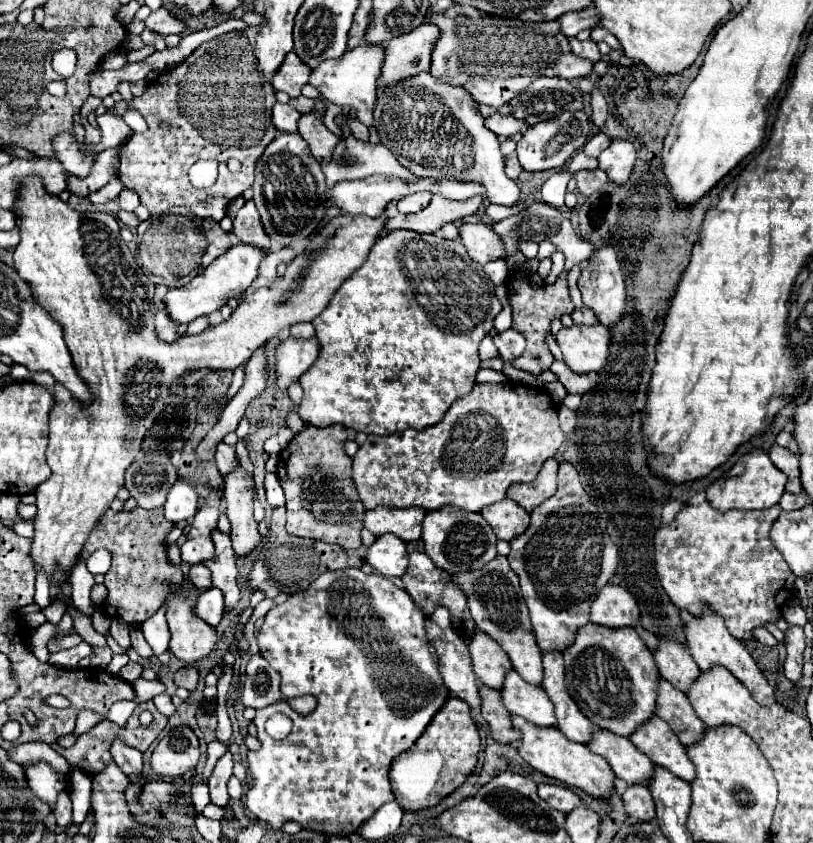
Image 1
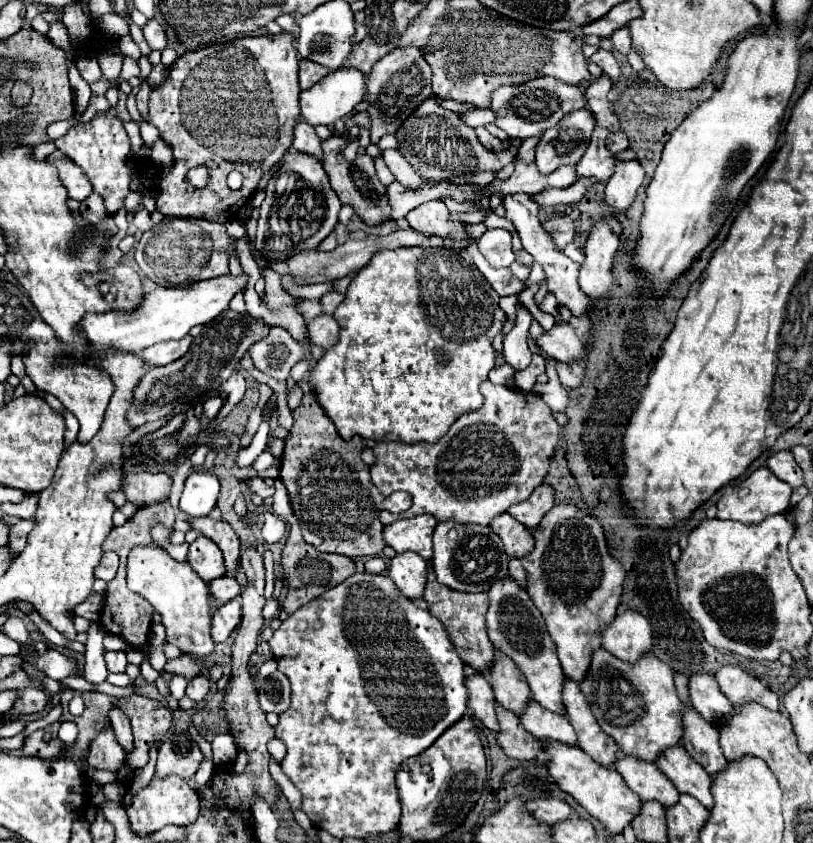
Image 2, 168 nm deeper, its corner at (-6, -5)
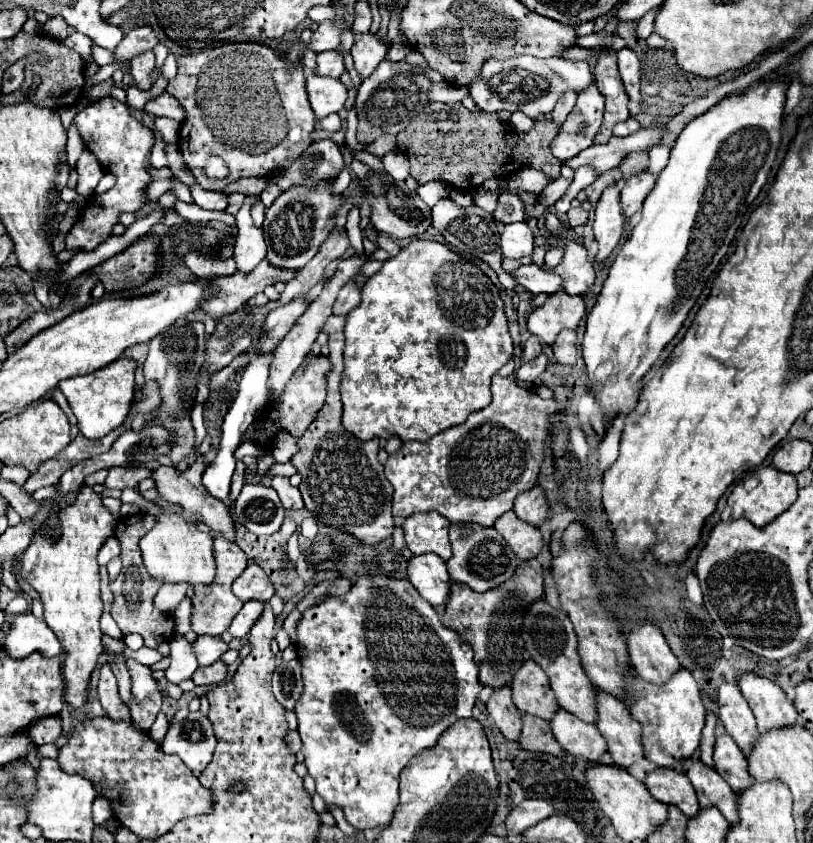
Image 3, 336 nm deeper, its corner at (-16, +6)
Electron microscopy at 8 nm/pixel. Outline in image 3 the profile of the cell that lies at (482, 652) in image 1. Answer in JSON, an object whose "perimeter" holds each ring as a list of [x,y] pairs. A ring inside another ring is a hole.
{"perimeter":[[[526,661],[520,667],[520,671],[516,671],[516,677],[512,681],[512,697],[514,697],[514,703],[518,705],[518,709],[522,713],[528,713],[528,715],[534,715],[534,717],[540,717],[546,721],[550,721],[554,717],[554,713],[560,709],[560,705],[554,697],[554,691],[550,689],[548,675],[534,661]]]}

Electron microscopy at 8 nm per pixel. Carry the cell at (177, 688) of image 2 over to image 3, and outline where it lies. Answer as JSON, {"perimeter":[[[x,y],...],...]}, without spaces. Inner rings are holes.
{"perimeter":[[[174,635],[170,639],[170,667],[166,669],[166,679],[170,683],[180,683],[190,679],[198,667],[192,643],[186,641],[184,635]]]}

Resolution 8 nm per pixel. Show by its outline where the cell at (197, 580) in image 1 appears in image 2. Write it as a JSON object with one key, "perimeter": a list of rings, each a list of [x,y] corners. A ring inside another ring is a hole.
{"perimeter":[[[234,576],[216,578],[216,580],[212,580],[212,582],[208,584],[208,588],[210,588],[210,594],[212,594],[218,602],[232,600],[232,598],[236,598],[236,596],[242,592],[242,588],[240,588],[240,584],[236,582]]]}

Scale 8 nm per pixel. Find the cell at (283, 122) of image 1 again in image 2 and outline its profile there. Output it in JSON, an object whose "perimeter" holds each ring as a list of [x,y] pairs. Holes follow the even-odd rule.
{"perimeter":[[[298,120],[294,124],[294,140],[292,140],[292,146],[298,150],[298,152],[306,152],[306,154],[312,154],[316,158],[320,158],[320,138],[316,136],[314,132],[314,126],[306,124],[306,120]]]}

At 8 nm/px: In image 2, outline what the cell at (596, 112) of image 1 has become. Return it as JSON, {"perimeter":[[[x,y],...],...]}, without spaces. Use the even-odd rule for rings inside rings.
{"perimeter":[[[594,128],[592,140],[588,144],[588,150],[584,152],[582,160],[576,164],[576,174],[578,176],[594,176],[600,182],[606,182],[610,178],[610,172],[616,164],[610,152],[606,152],[606,138],[608,138],[608,128]]]}

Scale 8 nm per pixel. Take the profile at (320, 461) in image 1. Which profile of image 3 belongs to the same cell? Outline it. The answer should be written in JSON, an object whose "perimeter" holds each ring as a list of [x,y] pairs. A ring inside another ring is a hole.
{"perimeter":[[[330,315],[324,331],[328,333],[328,347],[330,347],[330,361],[332,373],[328,373],[328,397],[312,425],[306,433],[298,439],[300,451],[292,457],[292,465],[302,475],[300,493],[304,499],[306,509],[320,521],[330,527],[348,531],[358,541],[372,545],[388,539],[394,531],[394,517],[392,517],[392,485],[384,477],[384,467],[376,459],[378,455],[378,439],[362,443],[360,439],[352,437],[342,423],[342,401],[340,401],[340,373],[344,369],[342,351],[344,351],[344,315]]]}

